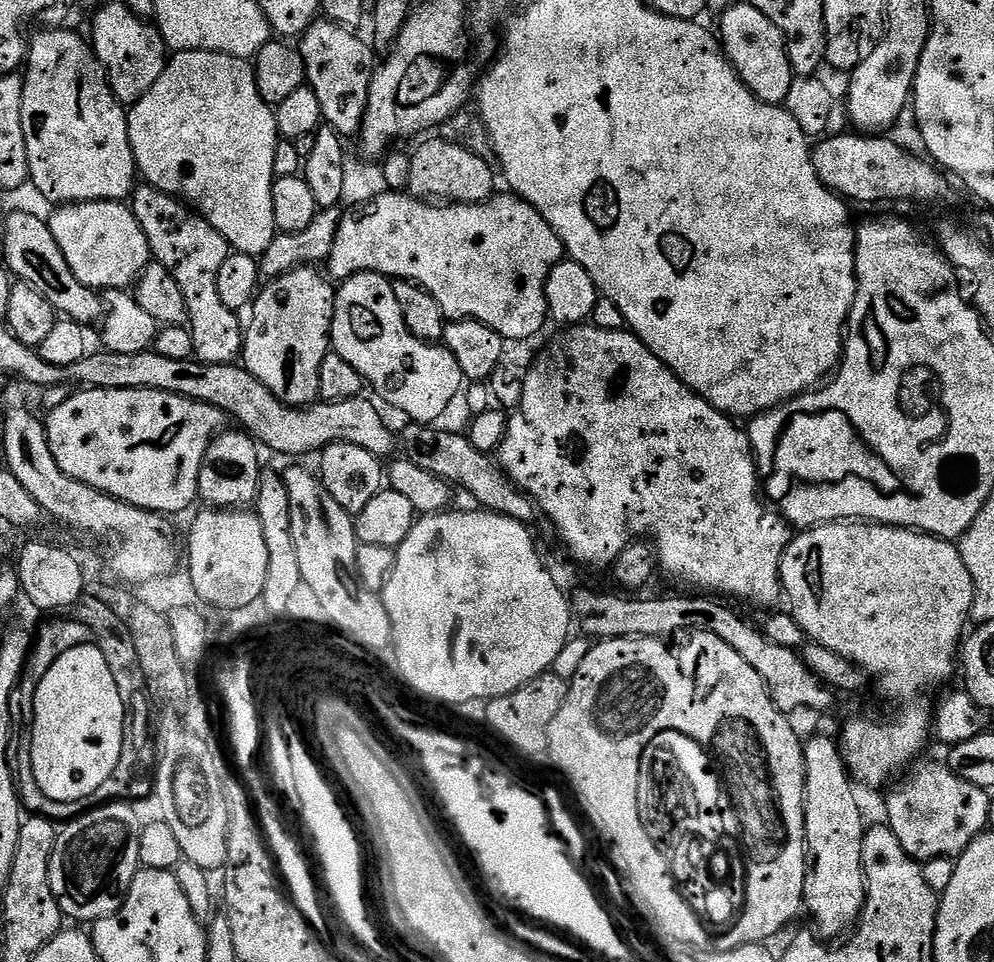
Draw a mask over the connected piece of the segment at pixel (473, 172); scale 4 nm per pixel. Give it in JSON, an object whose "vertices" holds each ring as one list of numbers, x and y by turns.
{"vertices":[[439,138,428,140,417,152,411,153,410,176,407,191,411,195,429,202,447,202,449,204,481,204,497,191,498,176,492,173,493,165,479,157,478,154,464,149,460,145,451,144]]}

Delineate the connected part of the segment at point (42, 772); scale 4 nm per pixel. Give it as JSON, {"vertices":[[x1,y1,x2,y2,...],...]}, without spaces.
{"vertices":[[95,643,66,650,66,654,62,654,62,658,58,658,58,662,46,670,46,678,38,682,38,690,34,694,32,761,34,778,42,794,46,794,46,798,54,798,54,802,91,798,98,786,102,786,102,782,114,774,114,766,118,766,118,758,122,758,123,741,124,703,118,682,114,682,114,674,110,674,110,662,106,662,106,654,102,654]]}

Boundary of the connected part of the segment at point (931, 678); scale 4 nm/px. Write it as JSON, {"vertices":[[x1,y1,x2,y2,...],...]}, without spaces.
{"vertices":[[822,524,801,531,788,543,780,563,780,583,783,595,792,603,790,614,805,637,826,646,826,650,842,654,842,658,850,658,850,662,864,669,869,677,876,679,877,676,881,694,890,703,897,704,896,712,889,716,850,717,838,735,848,775,853,781,860,783,861,780,872,788,883,789,927,746,934,728,934,700,928,697,928,691,942,687,958,668,964,623,969,623,976,593,960,549,951,540,941,540,939,536,911,528,894,528,890,524]]}

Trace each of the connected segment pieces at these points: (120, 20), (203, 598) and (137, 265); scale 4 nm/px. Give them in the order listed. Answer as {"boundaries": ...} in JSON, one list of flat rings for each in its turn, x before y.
{"boundaries":[[[123,2,108,4,96,12,92,20,92,51,108,72,112,93,120,103,131,106,158,82,166,63,166,45,155,23,139,20]],[[211,506,203,510,188,532,188,548,186,544,186,569,193,579,197,598,207,607,249,609,266,586,266,537,262,534,262,522,258,522,252,510,221,510]],[[95,200,66,204,47,217,54,242,66,254,74,278,87,288,97,290,128,290,152,260,152,251,142,234,142,226,134,218,131,207,119,200]]]}

